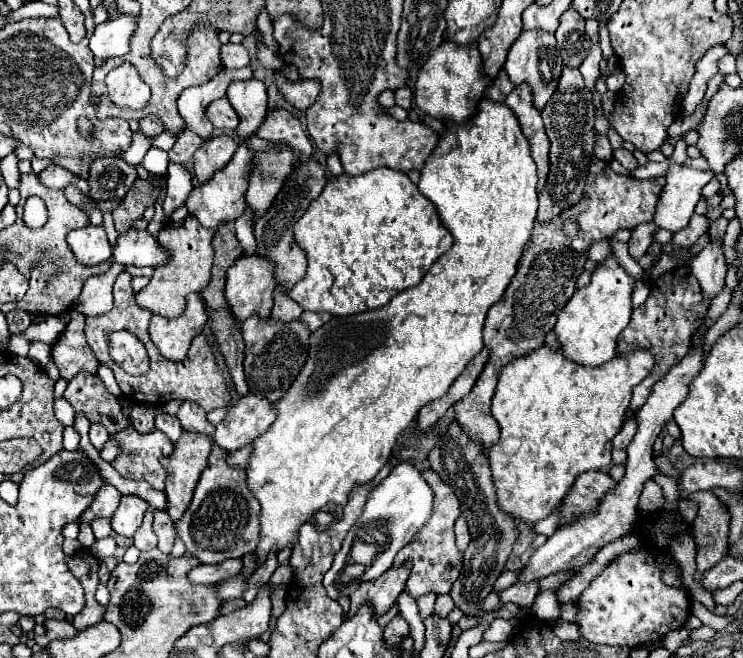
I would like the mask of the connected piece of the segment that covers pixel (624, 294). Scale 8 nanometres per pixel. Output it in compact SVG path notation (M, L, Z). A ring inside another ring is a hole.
M609 255L603 263L599 263L591 275L591 283L575 291L555 323L557 341L563 345L565 357L581 365L601 365L613 359L617 355L617 337L629 325L633 311L633 289L635 279L619 265L615 255Z

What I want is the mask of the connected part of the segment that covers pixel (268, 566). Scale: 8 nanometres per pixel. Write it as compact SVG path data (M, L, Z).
M273 549L273 551L269 553L267 561L265 561L261 567L257 567L257 569L253 571L253 575L249 577L249 581L247 581L247 591L243 593L245 603L255 601L257 591L259 591L263 585L267 585L267 583L269 583L271 575L275 573L275 569L277 569L277 567L279 567L279 563L277 563L277 555L275 555L275 549Z

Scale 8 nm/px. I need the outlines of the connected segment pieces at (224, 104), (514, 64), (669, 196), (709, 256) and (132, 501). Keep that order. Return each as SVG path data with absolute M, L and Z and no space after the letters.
M227 97L213 101L213 105L209 105L209 109L205 111L205 115L209 117L209 121L217 129L223 129L223 131L231 131L231 129L235 129L239 125L239 117L233 111L233 107L229 105Z
M525 31L519 35L519 39L511 45L509 57L503 65L505 73L509 75L513 85L527 83L533 93L533 105L537 111L543 111L545 103L557 89L557 81L561 79L561 57L555 49L555 37L551 33L539 33L539 31Z
M687 159L681 165L679 163L669 163L669 171L667 171L665 179L667 179L667 185L663 187L661 199L657 203L653 223L661 229L677 233L677 231L687 227L687 223L693 215L693 209L695 209L697 201L701 199L701 189L713 179L713 169L709 169L709 163L705 159Z
M707 245L691 263L691 273L699 281L703 299L711 303L725 289L727 263L719 245Z
M133 495L121 497L119 507L115 509L115 513L111 517L113 531L117 535L123 535L123 537L133 537L135 531L137 531L137 527L143 521L145 509L149 509L149 505L143 499L133 497Z

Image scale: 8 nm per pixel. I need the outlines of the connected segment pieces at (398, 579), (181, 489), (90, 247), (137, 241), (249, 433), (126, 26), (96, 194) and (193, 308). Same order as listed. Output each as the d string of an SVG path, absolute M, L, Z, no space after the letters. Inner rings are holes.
M403 563L397 569L393 567L393 569L385 571L375 581L361 583L359 589L351 595L351 609L349 609L347 617L353 617L353 613L357 613L357 609L361 605L373 605L375 619L385 615L393 607L393 603L397 601L397 595L405 589L409 573L411 573L409 563Z
M183 431L175 443L175 451L169 457L161 459L161 465L167 471L167 499L173 521L177 521L193 499L193 489L207 465L211 453L211 441L201 433Z
M87 225L67 235L67 243L73 249L77 261L83 265L99 265L111 259L111 245L103 225Z
M129 229L117 237L117 245L113 247L113 261L121 265L135 265L135 267L157 267L165 263L165 249L145 231Z
M247 395L229 407L223 421L215 425L213 443L227 453L249 445L275 421L273 403L263 397Z
M117 17L95 27L91 51L95 57L121 57L129 51L129 39L135 29L135 17Z
M99 157L89 169L89 195L95 201L123 199L135 179L135 167L121 157Z
M197 293L187 297L185 311L177 319L165 319L155 315L149 323L149 335L155 347L169 361L183 361L187 357L191 339L203 331L207 323L207 311Z

